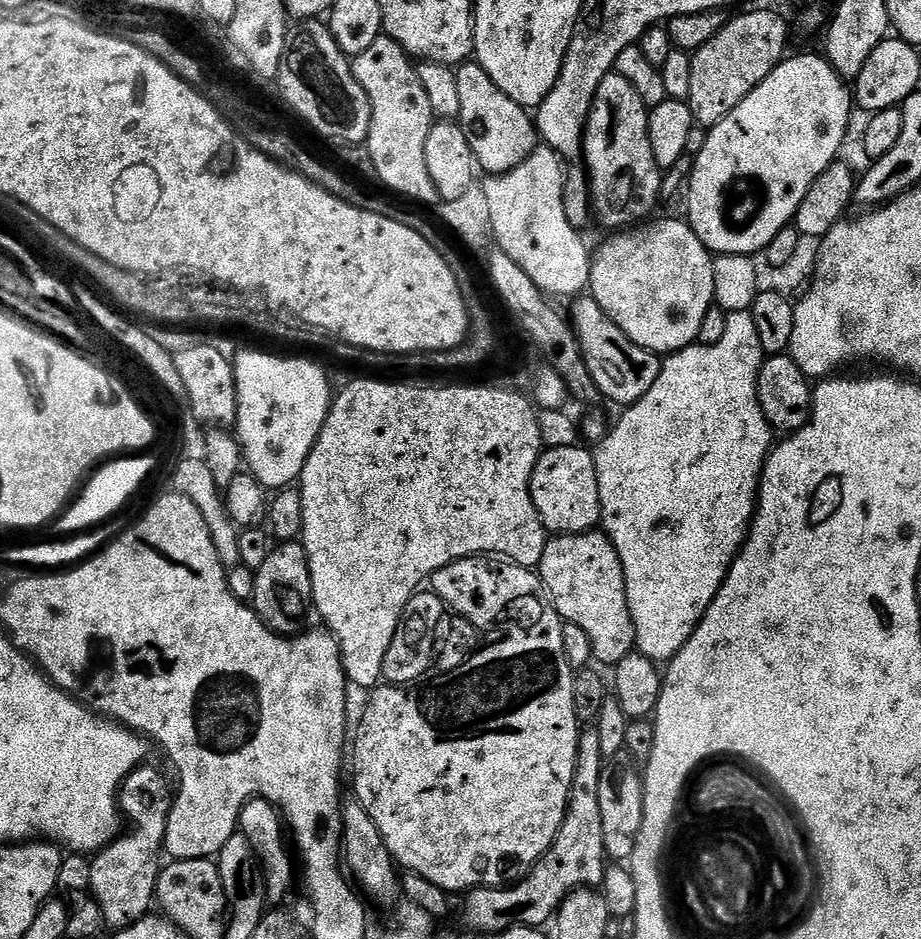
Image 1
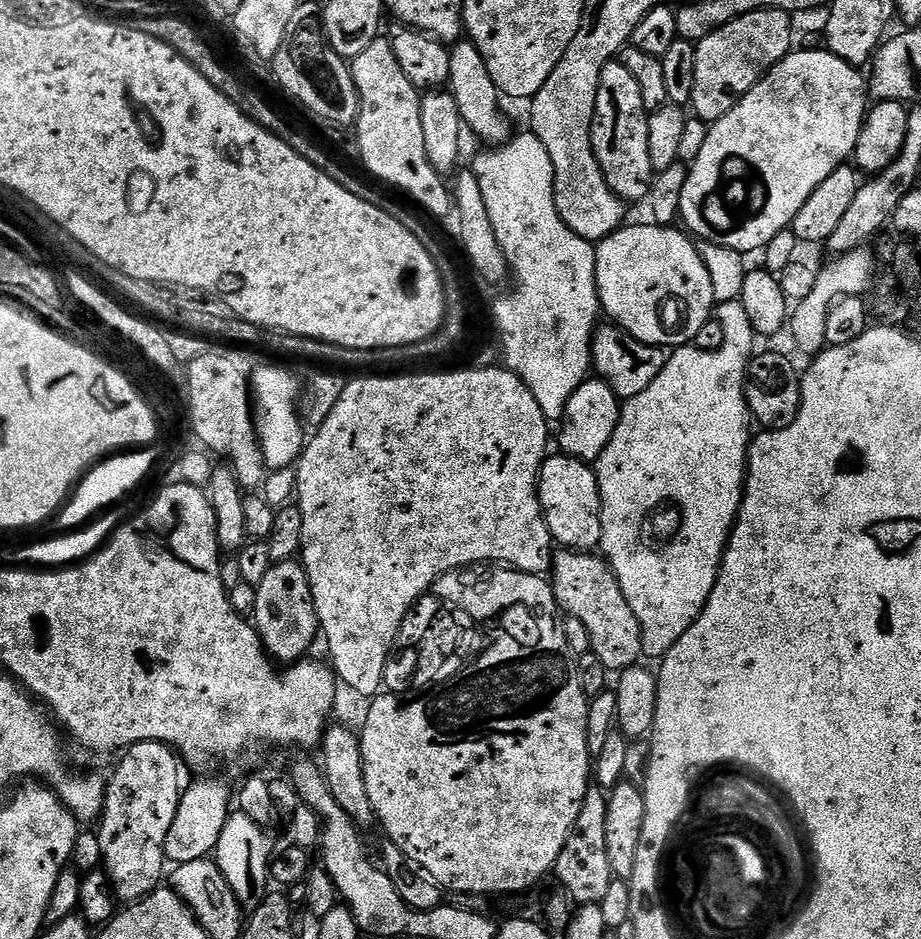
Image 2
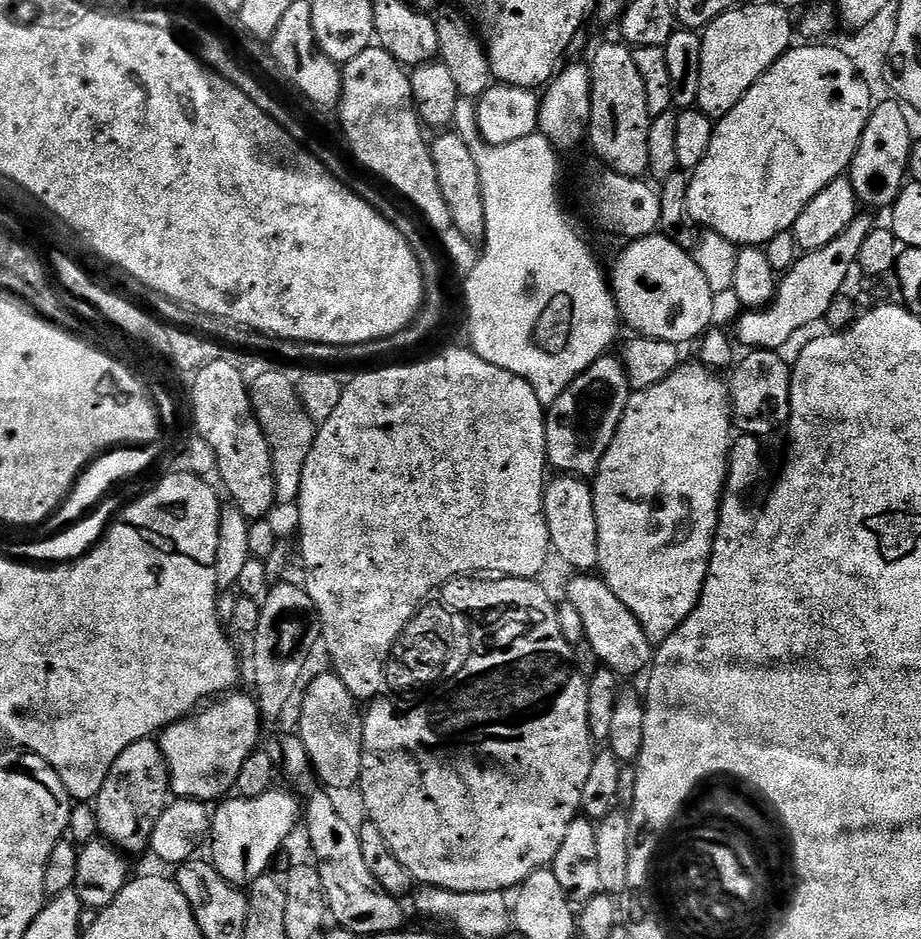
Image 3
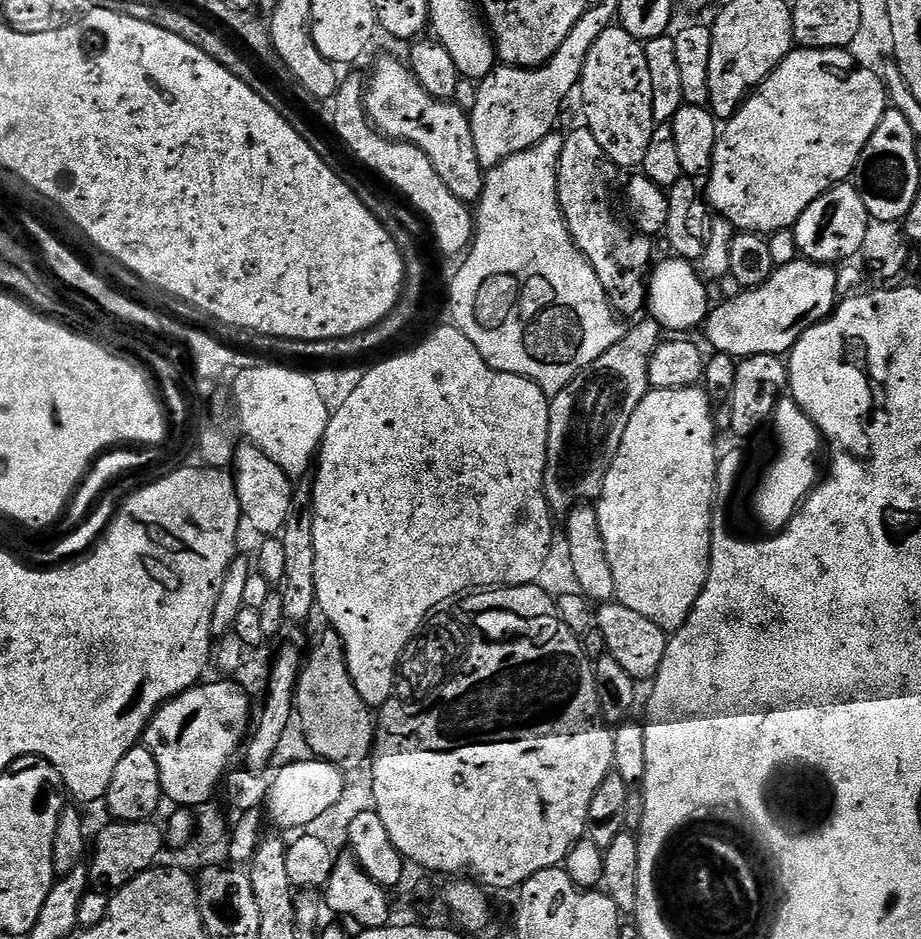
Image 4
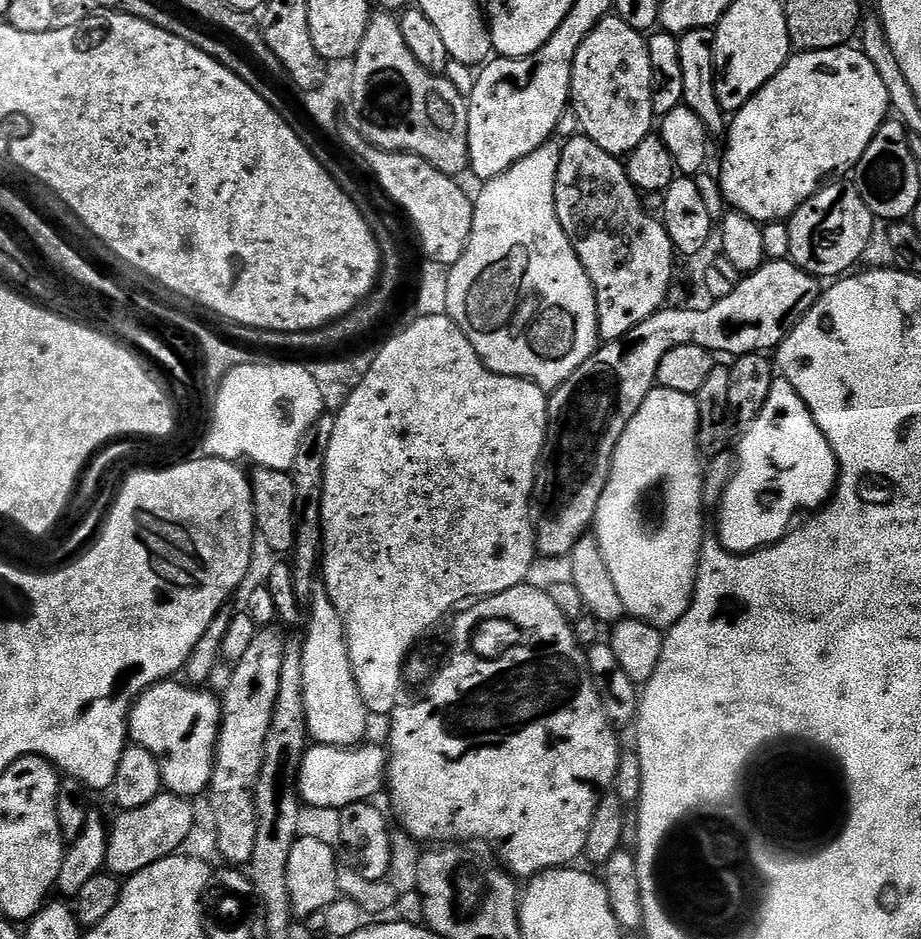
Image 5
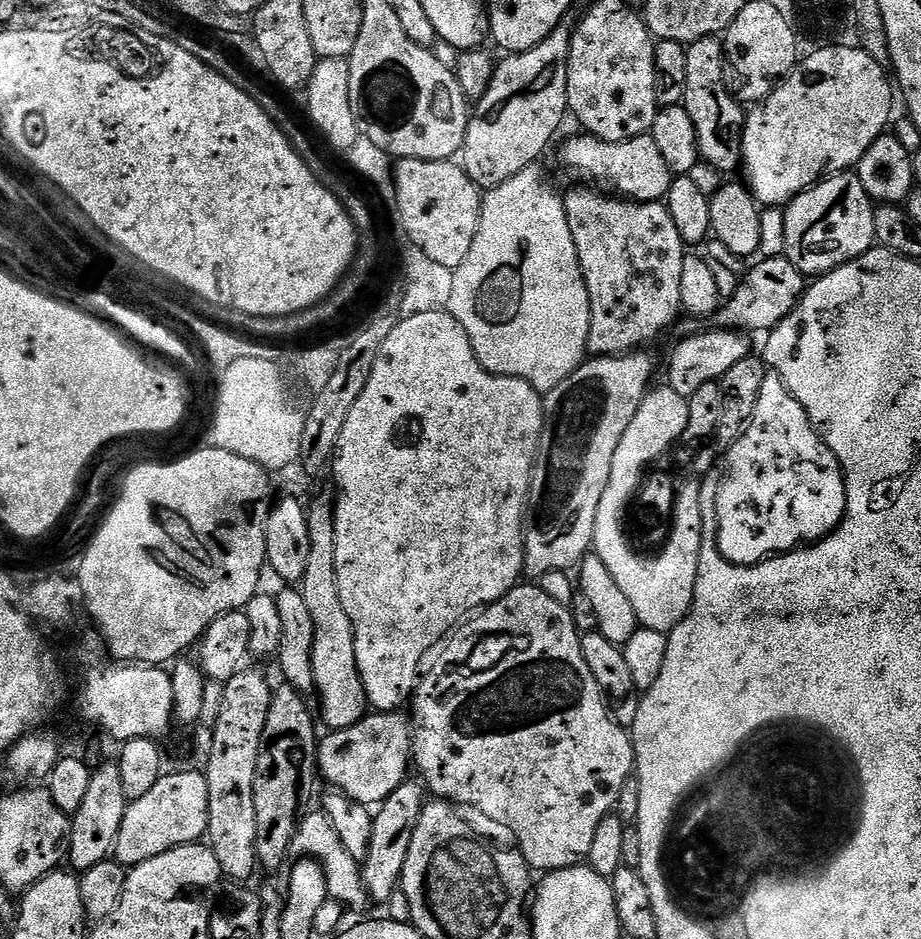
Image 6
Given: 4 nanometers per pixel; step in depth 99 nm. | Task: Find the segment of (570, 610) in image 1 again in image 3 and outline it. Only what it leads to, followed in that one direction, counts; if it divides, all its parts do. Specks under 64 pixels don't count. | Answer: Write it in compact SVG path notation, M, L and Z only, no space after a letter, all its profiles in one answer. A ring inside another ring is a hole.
M576 574L573 577L568 584L566 600L581 615L585 641L594 646L601 665L621 678L636 676L640 671L643 673L654 659L654 644L648 639L638 618L634 618L634 614L630 614L626 606L622 606L618 594L614 594L608 583L599 575Z

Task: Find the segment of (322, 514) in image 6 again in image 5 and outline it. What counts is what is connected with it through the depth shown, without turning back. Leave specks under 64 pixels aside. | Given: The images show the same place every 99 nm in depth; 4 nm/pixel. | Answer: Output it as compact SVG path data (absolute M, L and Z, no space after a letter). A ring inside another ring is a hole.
M326 594L313 595L310 607L306 612L308 632L303 633L304 649L302 650L302 698L306 706L306 726L309 737L316 744L330 747L355 748L365 739L368 732L370 713L358 694L358 682L354 682L354 670L348 653L348 639L344 633L344 623L330 598Z

